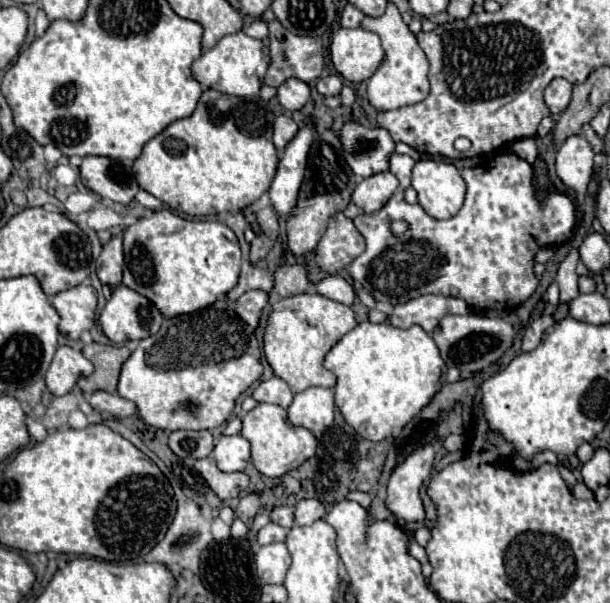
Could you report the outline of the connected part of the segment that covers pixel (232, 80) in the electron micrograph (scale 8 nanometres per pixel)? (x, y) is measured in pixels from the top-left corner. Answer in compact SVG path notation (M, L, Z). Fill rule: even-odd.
M238 31L222 37L212 49L204 51L194 61L192 75L202 87L214 87L226 95L244 97L244 95L256 95L260 91L268 63L270 63L268 47L262 41L252 39L246 33Z

